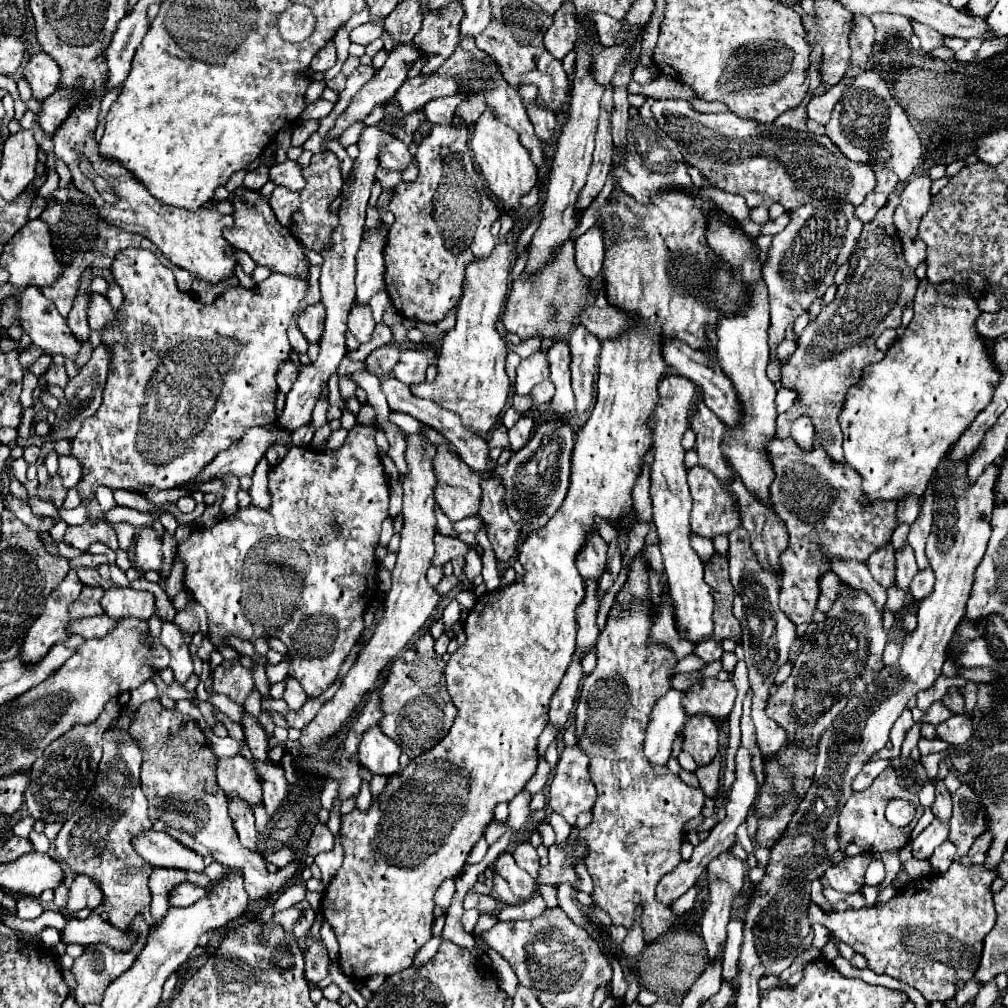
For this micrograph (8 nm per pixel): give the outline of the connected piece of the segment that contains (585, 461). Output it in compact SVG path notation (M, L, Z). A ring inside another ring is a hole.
M697 191L663 193L653 199L653 205L641 205L633 197L621 193L615 207L607 201L597 221L603 225L607 247L603 277L609 301L639 315L639 325L613 341L601 341L597 397L589 419L579 427L575 437L569 493L553 515L553 521L523 541L519 549L519 561L525 570L523 581L483 593L465 621L467 643L451 655L445 669L449 695L459 709L447 737L425 753L425 759L413 759L407 771L395 773L367 811L355 809L341 817L345 861L325 889L321 913L339 941L339 967L353 981L363 981L377 973L393 975L411 967L415 951L433 937L435 891L445 879L461 875L467 855L493 819L495 805L511 801L535 773L539 763L537 739L549 721L549 699L571 663L577 633L577 607L585 599L585 579L577 573L575 557L585 547L587 537L597 531L595 517L617 525L631 513L631 491L641 475L643 457L651 449L649 417L653 417L657 407L657 385L669 371L669 365L665 365L661 357L661 335L667 333L669 337L687 341L693 349L703 349L707 325L711 323L715 327L721 313L739 311L745 301L743 287L731 283L727 263L717 259L707 245L707 219L701 211ZM613 215L623 221L619 237L611 233Z

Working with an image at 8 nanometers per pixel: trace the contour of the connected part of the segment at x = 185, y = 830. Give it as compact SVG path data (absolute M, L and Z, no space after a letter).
M153 699L137 709L129 733L139 739L143 749L141 787L149 801L153 829L169 833L173 839L197 851L199 855L221 855L221 863L225 867L243 873L245 891L249 893L251 901L261 901L267 895L283 889L285 883L295 875L297 867L289 863L271 875L261 855L251 853L239 845L237 833L227 813L225 793L215 779L219 757L209 747L207 737L199 729L197 721L179 711L165 709L159 699Z

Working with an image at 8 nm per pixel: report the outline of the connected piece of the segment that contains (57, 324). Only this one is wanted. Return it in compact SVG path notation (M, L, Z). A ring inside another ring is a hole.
M29 287L21 295L19 319L23 331L47 355L63 355L67 359L75 359L79 355L81 341L69 333L65 317L61 317L55 303L49 301L37 287Z

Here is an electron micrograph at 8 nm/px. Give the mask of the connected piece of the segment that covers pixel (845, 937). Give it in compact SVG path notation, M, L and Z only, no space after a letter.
M953 861L947 873L929 875L923 879L909 881L901 891L897 891L883 907L865 907L865 909L847 909L825 913L819 905L811 903L809 921L825 925L833 937L841 939L843 943L851 945L857 953L865 955L869 967L875 973L891 975L899 981L921 991L927 1001L945 1001L955 995L955 981L963 979L969 981L979 965L983 939L995 925L995 909L993 909L993 895L991 883L997 875L987 871L981 865L965 867L959 861Z

